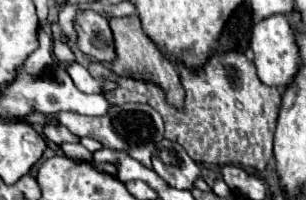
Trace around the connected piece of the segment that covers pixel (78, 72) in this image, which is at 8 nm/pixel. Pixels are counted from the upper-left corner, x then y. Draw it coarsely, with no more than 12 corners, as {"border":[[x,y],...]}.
{"border":[[80,63],[66,71],[84,93],[110,93],[116,81],[96,79]]}

